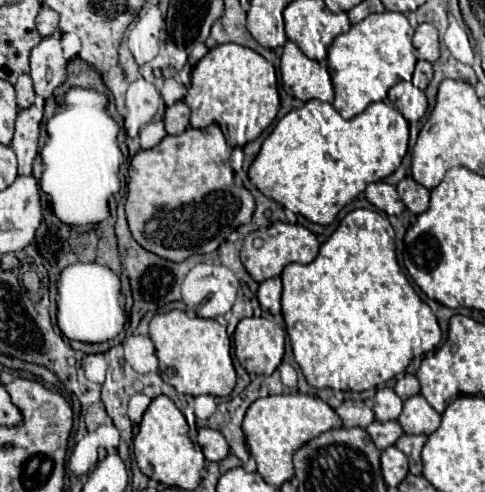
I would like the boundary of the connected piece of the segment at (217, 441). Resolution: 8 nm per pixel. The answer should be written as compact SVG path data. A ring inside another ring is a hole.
M201 428L197 442L199 442L199 446L209 462L221 462L229 454L229 446L219 430Z

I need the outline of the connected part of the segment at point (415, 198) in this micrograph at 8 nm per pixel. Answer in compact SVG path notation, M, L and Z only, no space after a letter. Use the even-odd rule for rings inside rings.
M411 176L403 178L397 184L397 192L399 192L399 196L405 202L409 212L421 214L421 212L427 210L427 206L429 206L429 190L423 188L421 184L417 184Z

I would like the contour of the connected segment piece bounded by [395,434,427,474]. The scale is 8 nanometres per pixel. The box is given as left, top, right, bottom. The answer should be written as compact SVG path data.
M403 434L399 440L397 440L397 448L409 458L409 472L411 474L421 474L423 464L421 461L421 451L423 446L427 442L427 436L409 436L409 434Z

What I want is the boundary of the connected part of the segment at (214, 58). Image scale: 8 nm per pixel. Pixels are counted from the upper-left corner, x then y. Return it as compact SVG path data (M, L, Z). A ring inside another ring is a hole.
M239 44L211 48L191 74L191 88L183 102L191 108L191 126L207 128L217 124L229 146L245 146L255 140L279 112L275 68L261 54Z

